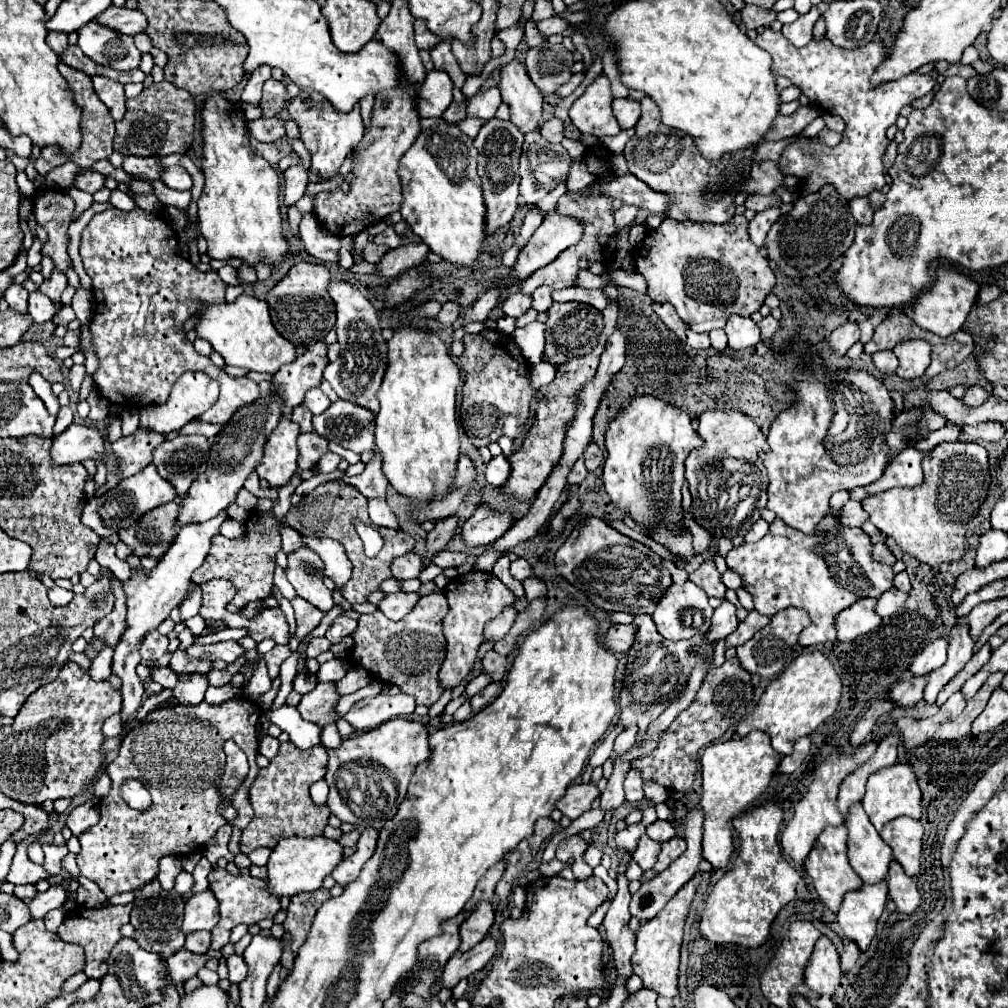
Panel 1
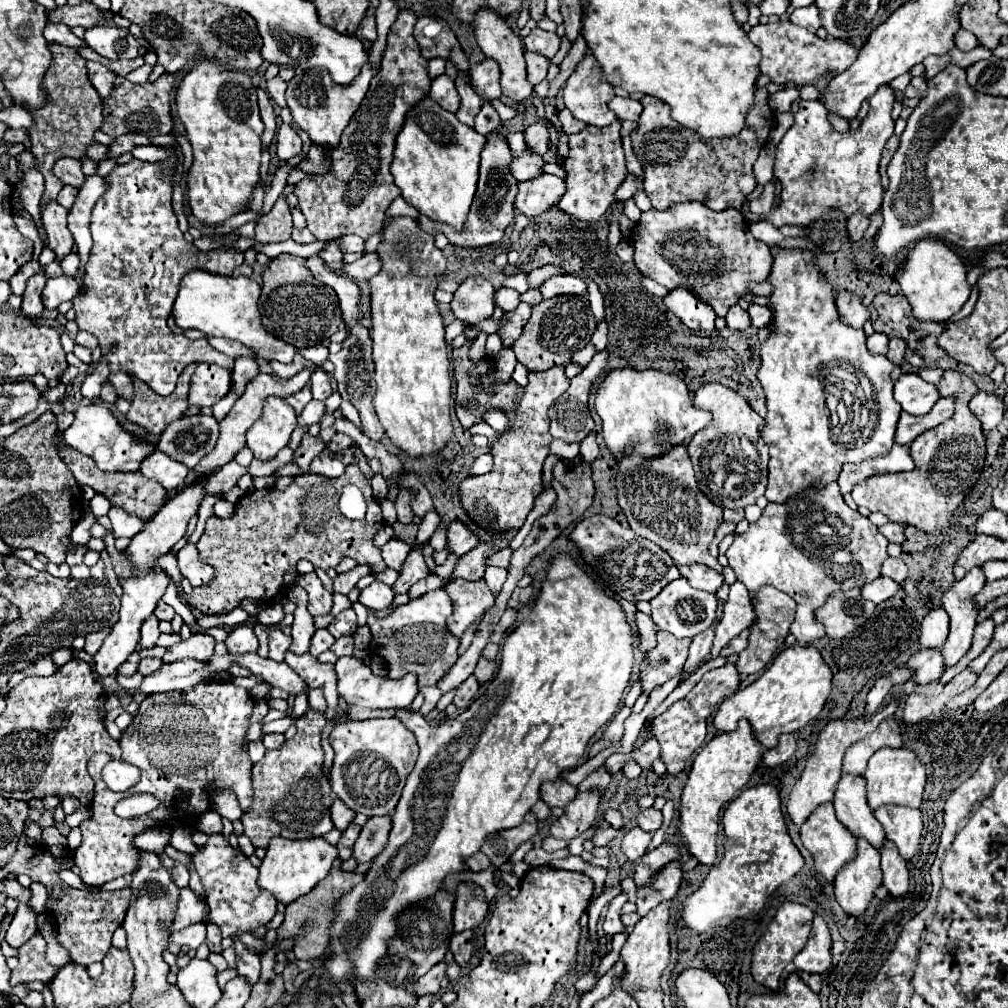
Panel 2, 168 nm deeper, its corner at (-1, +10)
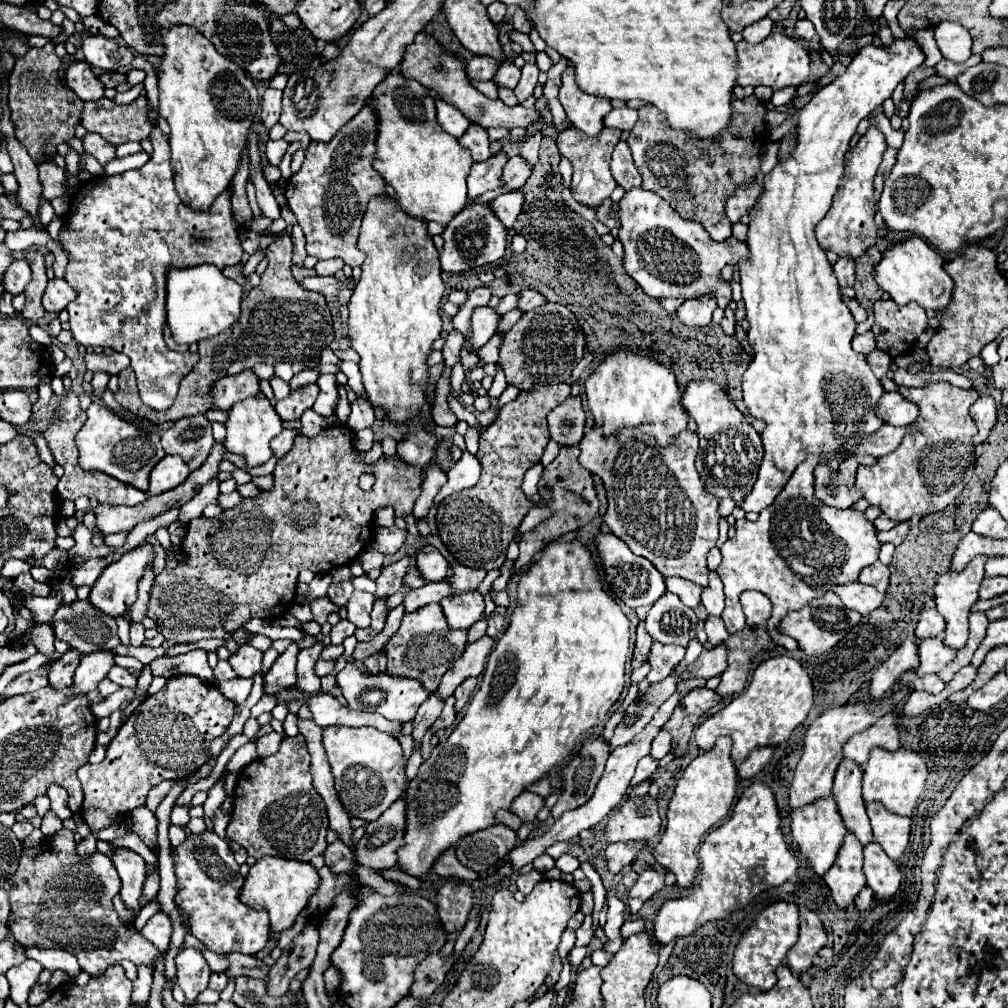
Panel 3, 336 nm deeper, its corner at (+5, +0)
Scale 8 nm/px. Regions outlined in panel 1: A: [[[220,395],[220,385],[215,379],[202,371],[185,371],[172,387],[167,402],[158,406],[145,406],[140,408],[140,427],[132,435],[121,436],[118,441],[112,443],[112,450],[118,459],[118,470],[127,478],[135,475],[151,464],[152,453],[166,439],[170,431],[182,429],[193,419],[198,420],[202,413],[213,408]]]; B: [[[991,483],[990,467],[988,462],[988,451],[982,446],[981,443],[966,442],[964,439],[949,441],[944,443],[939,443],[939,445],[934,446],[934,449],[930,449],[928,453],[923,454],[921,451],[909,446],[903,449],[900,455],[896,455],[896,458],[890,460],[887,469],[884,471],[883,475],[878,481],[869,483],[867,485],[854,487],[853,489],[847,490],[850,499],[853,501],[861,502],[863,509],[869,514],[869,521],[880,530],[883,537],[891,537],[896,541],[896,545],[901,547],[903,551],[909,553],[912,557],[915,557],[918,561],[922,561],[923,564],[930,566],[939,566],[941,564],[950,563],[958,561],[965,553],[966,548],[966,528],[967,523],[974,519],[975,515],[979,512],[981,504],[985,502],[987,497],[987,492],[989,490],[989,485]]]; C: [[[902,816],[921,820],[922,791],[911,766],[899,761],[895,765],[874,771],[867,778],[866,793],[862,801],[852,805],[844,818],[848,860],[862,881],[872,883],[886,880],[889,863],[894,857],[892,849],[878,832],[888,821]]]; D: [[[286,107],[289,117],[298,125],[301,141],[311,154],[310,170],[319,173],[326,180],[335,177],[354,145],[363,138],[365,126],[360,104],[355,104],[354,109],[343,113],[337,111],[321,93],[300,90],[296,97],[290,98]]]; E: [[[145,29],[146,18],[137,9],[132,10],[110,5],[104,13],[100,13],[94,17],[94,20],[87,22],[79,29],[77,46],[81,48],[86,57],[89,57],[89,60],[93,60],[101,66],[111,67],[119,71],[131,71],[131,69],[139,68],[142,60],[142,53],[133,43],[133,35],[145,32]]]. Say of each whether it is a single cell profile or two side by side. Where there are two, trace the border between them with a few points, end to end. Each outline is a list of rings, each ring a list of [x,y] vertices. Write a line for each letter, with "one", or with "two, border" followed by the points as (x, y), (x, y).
A: two, border (140, 426), (153, 430), (165, 434)
B: two, border (924, 454), (920, 461), (923, 479), (918, 484), (889, 488), (870, 494), (859, 501)
C: two, border (862, 801), (861, 803), (866, 815), (878, 831)
D: one
E: two, border (93, 20), (108, 28), (132, 36)

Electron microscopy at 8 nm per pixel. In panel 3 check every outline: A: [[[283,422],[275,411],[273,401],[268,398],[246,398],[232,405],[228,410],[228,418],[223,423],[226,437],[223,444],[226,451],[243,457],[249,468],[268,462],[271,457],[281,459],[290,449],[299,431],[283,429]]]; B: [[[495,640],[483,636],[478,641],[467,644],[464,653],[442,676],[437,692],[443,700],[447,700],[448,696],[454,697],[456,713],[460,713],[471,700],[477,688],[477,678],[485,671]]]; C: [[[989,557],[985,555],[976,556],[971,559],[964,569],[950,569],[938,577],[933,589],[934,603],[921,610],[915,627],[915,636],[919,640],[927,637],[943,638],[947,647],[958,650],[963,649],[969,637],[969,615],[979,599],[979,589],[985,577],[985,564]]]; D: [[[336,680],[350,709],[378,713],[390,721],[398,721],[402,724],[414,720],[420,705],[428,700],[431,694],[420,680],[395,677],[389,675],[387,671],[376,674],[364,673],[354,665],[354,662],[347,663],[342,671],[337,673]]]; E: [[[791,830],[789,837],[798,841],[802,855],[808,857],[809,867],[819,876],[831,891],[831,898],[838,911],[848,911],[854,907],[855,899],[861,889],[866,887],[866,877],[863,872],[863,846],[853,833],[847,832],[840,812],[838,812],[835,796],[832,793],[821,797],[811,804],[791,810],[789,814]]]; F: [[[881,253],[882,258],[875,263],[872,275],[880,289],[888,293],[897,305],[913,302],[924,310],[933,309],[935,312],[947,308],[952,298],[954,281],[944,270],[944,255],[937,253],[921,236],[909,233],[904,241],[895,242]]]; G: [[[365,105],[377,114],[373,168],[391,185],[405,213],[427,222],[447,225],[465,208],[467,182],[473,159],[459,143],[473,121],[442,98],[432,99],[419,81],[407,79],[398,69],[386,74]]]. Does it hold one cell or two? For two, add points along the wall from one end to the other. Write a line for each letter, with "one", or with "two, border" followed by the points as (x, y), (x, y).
A: two, border (283, 430), (270, 442), (273, 455)
B: two, border (476, 678), (466, 678), (453, 691), (453, 695)
C: two, border (933, 603), (944, 620), (943, 637)
D: one
E: two, border (846, 831), (835, 859), (823, 876)
F: one
G: two, border (436, 99), (434, 104), (437, 122), (458, 140)

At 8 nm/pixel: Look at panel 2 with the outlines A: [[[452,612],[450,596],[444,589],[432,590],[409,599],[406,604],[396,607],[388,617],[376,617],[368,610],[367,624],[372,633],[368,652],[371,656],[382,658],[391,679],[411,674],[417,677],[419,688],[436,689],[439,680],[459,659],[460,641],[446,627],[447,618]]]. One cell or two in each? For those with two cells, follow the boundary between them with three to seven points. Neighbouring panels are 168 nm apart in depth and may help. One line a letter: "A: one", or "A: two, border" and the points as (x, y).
A: one

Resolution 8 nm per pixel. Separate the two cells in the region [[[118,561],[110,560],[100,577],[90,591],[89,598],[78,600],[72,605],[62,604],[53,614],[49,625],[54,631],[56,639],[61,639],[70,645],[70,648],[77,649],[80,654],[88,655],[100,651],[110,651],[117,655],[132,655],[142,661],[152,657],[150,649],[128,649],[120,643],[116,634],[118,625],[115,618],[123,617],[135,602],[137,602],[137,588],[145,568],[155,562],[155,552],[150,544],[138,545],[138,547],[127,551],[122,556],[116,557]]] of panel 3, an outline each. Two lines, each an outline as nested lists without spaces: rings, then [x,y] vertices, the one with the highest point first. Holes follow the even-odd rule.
[[[150,544],[138,545],[138,547],[127,551],[122,556],[116,557],[118,561],[110,560],[100,577],[90,591],[88,602],[95,609],[110,617],[123,617],[135,602],[137,602],[137,588],[140,578],[143,576],[145,568],[155,562],[155,552]]]
[[[88,598],[85,600],[78,600],[72,605],[62,604],[59,609],[53,614],[49,625],[54,631],[56,639],[61,639],[70,645],[70,648],[77,649],[80,654],[88,655],[89,653],[96,653],[100,651],[110,651],[117,655],[132,655],[142,661],[152,657],[152,651],[150,649],[128,649],[126,645],[120,643],[120,639],[116,634],[118,625],[115,617],[102,614],[99,609],[95,609],[91,603],[88,602]]]

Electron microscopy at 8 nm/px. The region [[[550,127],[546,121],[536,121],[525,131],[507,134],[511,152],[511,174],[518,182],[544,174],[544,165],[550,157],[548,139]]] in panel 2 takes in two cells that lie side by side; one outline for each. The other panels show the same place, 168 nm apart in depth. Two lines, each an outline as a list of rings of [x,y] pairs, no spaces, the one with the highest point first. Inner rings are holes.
[[[536,121],[525,130],[526,144],[535,154],[550,157],[548,139],[550,137],[550,127],[546,121]]]
[[[525,131],[507,134],[507,146],[511,152],[511,174],[518,182],[539,177],[544,174],[548,157],[535,154],[526,144]]]

